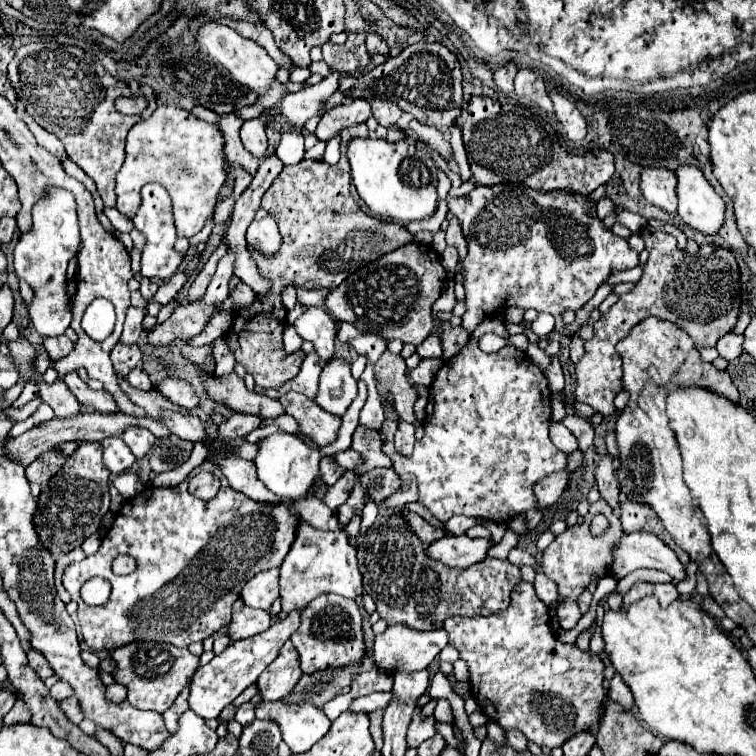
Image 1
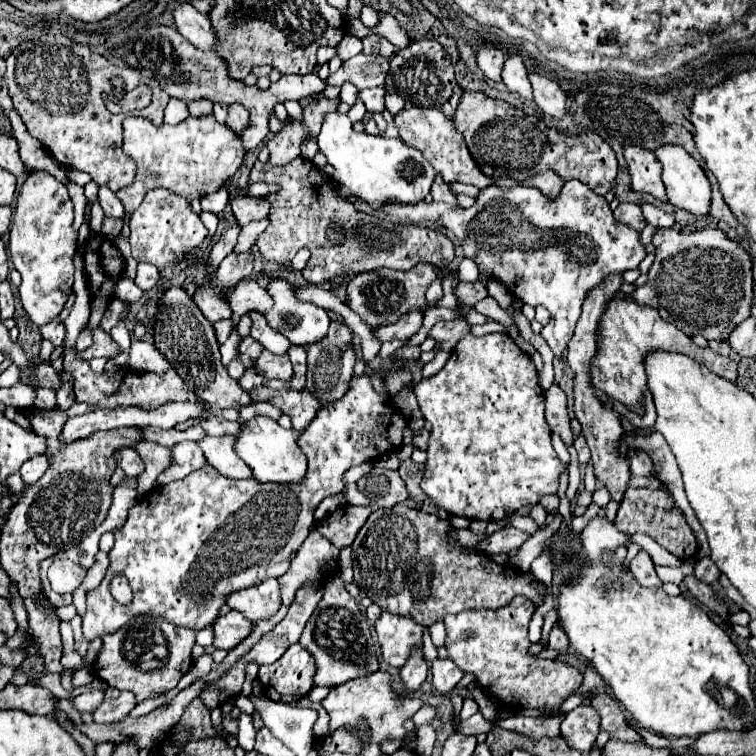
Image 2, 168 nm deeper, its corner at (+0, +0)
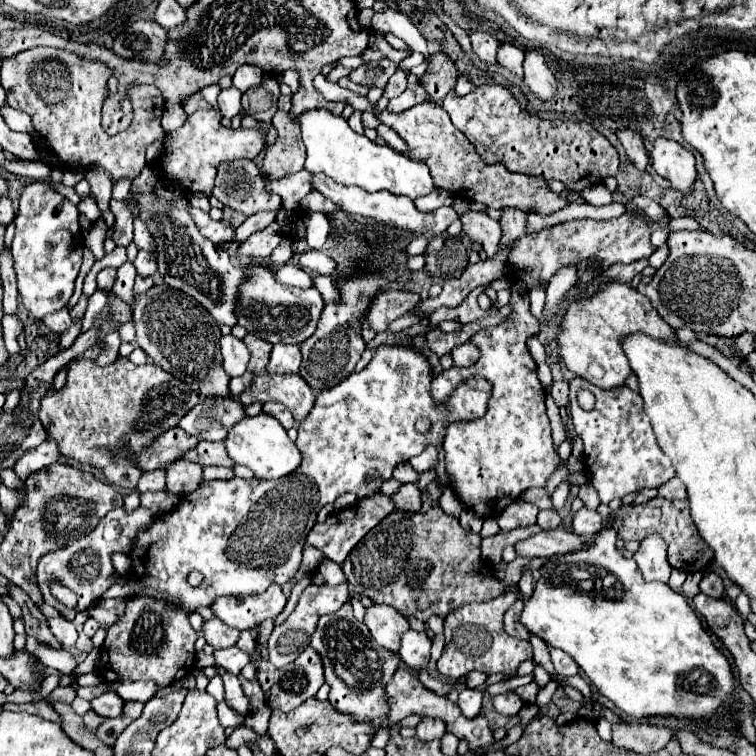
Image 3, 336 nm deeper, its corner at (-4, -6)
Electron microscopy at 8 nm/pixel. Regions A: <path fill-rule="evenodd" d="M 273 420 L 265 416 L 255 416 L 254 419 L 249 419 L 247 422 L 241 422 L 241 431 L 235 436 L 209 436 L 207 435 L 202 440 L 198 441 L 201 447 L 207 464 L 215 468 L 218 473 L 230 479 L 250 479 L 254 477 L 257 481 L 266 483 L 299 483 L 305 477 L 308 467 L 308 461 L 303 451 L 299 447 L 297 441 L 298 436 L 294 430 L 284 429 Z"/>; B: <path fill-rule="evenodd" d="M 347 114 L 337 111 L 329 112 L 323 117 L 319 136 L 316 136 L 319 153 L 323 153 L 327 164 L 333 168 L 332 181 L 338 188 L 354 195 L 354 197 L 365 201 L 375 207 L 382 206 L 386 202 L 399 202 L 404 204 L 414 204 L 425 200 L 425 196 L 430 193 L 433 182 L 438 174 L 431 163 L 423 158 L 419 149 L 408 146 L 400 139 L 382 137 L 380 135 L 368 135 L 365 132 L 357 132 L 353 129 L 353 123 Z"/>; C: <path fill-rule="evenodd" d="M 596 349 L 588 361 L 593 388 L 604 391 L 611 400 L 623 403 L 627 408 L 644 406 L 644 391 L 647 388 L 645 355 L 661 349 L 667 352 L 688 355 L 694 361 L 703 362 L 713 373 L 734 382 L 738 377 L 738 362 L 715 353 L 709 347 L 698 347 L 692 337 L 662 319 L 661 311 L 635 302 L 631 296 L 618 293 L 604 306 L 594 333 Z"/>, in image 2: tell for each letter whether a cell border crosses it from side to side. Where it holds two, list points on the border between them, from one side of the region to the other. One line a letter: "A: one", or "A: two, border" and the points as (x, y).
A: two, border (235, 436), (233, 443), (234, 452), (248, 466), (253, 476)
B: one
C: one

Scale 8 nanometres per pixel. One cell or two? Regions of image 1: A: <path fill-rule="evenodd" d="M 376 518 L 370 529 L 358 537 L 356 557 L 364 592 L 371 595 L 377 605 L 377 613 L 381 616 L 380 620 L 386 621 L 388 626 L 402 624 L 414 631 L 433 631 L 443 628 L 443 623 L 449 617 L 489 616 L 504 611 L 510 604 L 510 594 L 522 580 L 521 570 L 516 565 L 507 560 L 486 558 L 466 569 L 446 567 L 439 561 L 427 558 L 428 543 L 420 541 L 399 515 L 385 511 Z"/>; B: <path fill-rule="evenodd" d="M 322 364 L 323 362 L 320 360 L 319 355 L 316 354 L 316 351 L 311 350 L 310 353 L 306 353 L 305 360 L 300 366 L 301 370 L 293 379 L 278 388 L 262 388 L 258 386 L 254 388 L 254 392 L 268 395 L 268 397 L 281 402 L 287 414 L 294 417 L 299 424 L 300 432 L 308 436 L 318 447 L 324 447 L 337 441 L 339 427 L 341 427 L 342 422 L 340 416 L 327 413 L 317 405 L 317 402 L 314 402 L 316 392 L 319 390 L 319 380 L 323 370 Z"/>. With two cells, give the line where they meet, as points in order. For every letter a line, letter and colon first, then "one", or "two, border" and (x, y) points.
A: one
B: two, border (277, 399), (288, 390), (294, 390), (313, 400)

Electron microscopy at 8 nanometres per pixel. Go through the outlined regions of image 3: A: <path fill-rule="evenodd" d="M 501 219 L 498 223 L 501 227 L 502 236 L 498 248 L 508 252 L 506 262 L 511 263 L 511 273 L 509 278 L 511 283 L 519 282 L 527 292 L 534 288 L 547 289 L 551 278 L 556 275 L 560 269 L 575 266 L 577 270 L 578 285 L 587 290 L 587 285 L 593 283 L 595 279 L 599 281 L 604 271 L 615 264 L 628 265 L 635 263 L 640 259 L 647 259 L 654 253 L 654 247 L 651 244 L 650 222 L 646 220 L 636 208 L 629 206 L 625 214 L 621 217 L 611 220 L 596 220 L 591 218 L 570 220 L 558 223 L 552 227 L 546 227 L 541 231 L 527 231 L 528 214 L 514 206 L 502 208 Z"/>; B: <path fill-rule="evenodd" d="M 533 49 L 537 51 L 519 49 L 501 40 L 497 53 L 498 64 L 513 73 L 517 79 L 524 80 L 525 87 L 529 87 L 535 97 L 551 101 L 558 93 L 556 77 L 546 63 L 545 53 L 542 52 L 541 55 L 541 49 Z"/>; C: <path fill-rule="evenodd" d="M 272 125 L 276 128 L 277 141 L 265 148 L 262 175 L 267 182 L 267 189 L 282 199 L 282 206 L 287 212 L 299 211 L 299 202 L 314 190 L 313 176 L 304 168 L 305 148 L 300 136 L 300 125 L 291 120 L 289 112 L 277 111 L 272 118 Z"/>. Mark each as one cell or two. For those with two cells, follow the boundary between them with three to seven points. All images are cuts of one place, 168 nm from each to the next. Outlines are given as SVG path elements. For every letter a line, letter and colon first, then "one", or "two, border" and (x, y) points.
A: one
B: two, border (525, 50), (522, 63), (524, 79)
C: two, border (303, 168), (285, 175), (267, 183)

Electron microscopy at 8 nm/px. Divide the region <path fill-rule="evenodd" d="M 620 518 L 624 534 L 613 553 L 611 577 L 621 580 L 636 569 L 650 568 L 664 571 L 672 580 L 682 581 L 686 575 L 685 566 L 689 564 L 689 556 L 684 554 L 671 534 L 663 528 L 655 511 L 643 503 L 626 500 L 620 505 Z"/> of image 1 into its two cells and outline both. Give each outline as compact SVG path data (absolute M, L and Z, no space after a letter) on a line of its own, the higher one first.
M626 500L620 505L620 518L622 521L622 529L624 534L636 531L645 531L656 535L663 540L666 545L673 549L675 555L686 566L689 564L689 556L684 554L675 541L673 541L671 534L663 528L662 522L657 517L655 511L643 503Z
M645 531L623 534L613 553L611 577L621 580L632 571L642 568L664 571L677 582L686 575L685 566L673 549L656 535Z

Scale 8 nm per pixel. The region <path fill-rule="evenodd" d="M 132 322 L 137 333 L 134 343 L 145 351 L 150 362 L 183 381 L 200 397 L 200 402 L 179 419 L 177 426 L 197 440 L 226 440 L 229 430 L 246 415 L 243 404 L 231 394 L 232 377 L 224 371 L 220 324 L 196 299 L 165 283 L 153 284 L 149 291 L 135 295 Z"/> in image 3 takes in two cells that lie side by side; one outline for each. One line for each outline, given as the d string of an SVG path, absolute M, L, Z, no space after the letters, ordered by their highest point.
M165 283L153 284L149 291L135 295L132 322L137 333L135 345L145 351L152 364L188 385L200 400L234 398L230 390L232 377L223 367L220 324L196 299Z
M208 397L187 411L177 426L197 440L218 442L226 440L229 430L245 416L244 406L237 397Z

